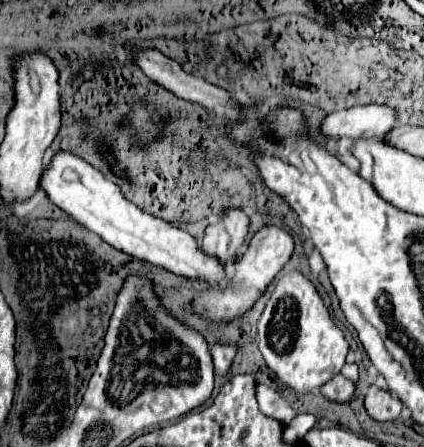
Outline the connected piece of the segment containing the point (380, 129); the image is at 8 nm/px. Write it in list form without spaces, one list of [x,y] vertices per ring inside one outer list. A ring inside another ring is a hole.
[[[363,105],[329,113],[321,121],[321,135],[331,139],[383,137],[395,125],[395,111],[381,105]]]

